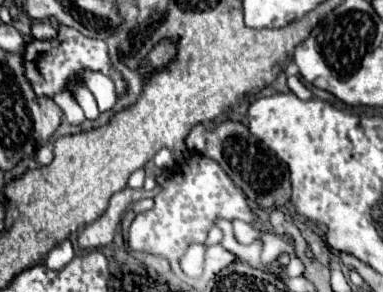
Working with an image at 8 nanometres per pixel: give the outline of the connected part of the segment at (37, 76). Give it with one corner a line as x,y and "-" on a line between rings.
63,24
57,28
55,38
27,42
25,54
23,54
23,68
25,68
25,76
27,76
33,92
43,98
53,98
55,94
69,90
69,82
73,78
81,78
81,74
85,70
93,70
93,72
101,72
101,74
109,76
115,82
115,96
117,98
127,94
127,82
123,80
121,72
117,68
113,68
107,44
103,40
89,38
89,36
81,34
79,30
63,26

